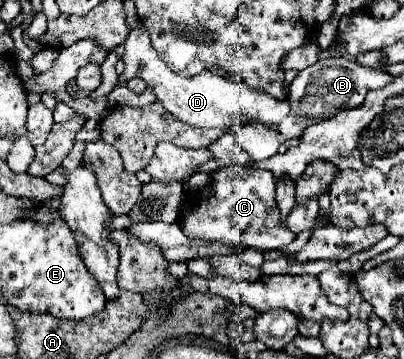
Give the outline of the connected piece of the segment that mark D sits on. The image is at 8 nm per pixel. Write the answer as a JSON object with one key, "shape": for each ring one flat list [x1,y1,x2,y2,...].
{"shape":[[142,25,134,27,126,39,126,51,122,55,122,61,126,63,124,73,118,77,117,86,124,86,132,77,140,77,150,85,156,93,156,97,162,101,164,109,180,119,182,123,188,123,192,127,222,127,222,129,240,129,244,123,264,123,264,125,276,125,290,113,290,103,286,99,278,101,266,91,252,89,242,81,224,79,222,75,214,75,210,71,202,71,196,77,182,77,168,69,168,65,158,57,154,47,150,45,150,33,144,31]]}

